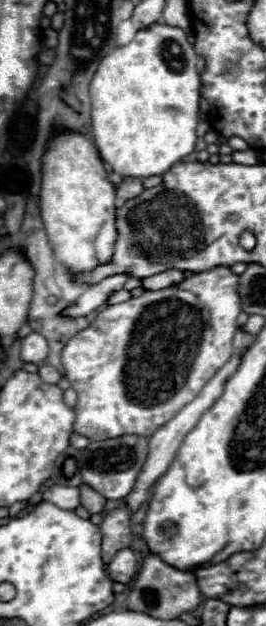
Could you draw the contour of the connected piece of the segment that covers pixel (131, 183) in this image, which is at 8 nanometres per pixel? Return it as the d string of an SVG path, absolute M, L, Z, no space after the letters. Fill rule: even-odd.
M126 179L126 183L116 189L116 195L118 195L118 197L124 197L124 199L134 199L134 197L138 197L142 191L144 191L142 179Z

